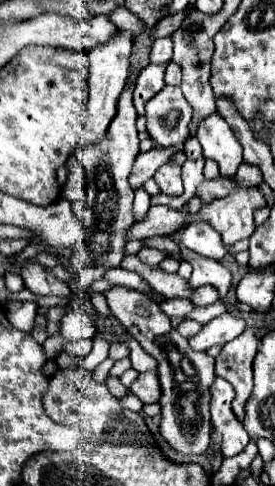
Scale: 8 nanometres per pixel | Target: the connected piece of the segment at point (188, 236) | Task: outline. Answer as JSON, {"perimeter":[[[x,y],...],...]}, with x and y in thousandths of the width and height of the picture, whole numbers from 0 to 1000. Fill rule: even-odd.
{"perimeter":[[[742,453],[684,461],[662,481],[618,481],[618,490],[633,498],[662,498],[713,523],[735,523],[735,527],[756,527],[778,535],[807,535],[822,523],[807,486]]]}

